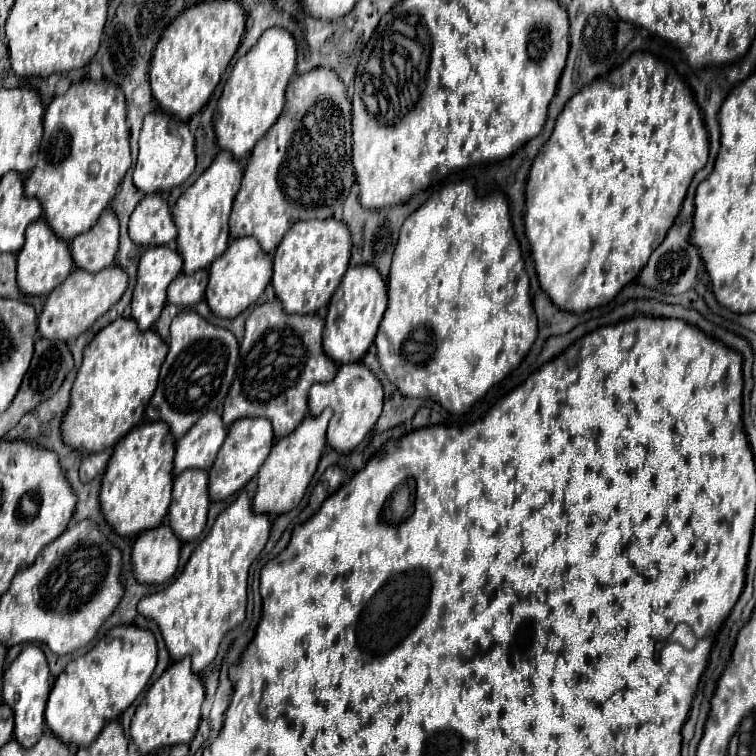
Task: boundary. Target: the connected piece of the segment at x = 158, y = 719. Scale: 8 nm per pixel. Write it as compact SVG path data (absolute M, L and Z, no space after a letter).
M182 658L170 664L170 668L148 688L132 718L130 736L132 742L138 746L140 754L150 754L164 746L190 744L200 724L200 706L204 702L204 694L204 684L200 676L192 672L190 658Z

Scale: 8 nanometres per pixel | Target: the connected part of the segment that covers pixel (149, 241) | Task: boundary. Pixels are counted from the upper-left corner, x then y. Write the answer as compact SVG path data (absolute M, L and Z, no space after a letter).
M160 192L146 194L130 216L130 238L142 246L174 244L178 228L168 202Z

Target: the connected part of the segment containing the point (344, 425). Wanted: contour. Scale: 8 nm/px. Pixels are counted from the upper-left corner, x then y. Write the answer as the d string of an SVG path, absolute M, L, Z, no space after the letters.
M350 362L338 368L338 374L334 380L324 384L314 384L308 394L308 404L310 404L312 416L318 416L322 410L332 408L334 416L328 424L326 440L328 440L328 446L332 446L336 452L346 454L354 450L366 438L366 434L374 428L382 412L382 398L384 398L382 382L376 378L376 374L362 362Z

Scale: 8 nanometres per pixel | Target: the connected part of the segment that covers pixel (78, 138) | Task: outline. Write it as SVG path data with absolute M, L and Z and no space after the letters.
M82 80L48 104L38 162L24 182L24 194L42 202L44 220L68 242L94 226L128 168L130 142L122 90L110 80Z

